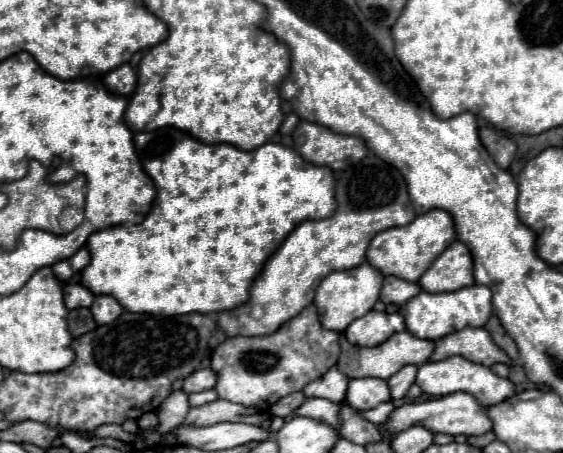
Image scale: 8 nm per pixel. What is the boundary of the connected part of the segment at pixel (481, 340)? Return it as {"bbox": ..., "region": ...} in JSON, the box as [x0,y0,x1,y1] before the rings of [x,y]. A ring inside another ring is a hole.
{"bbox":[430,327,514,367],"region":[[[468,327],[438,339],[430,361],[440,361],[452,355],[460,355],[484,367],[492,367],[494,363],[514,365],[514,361],[492,341],[490,333],[484,327]]]}

